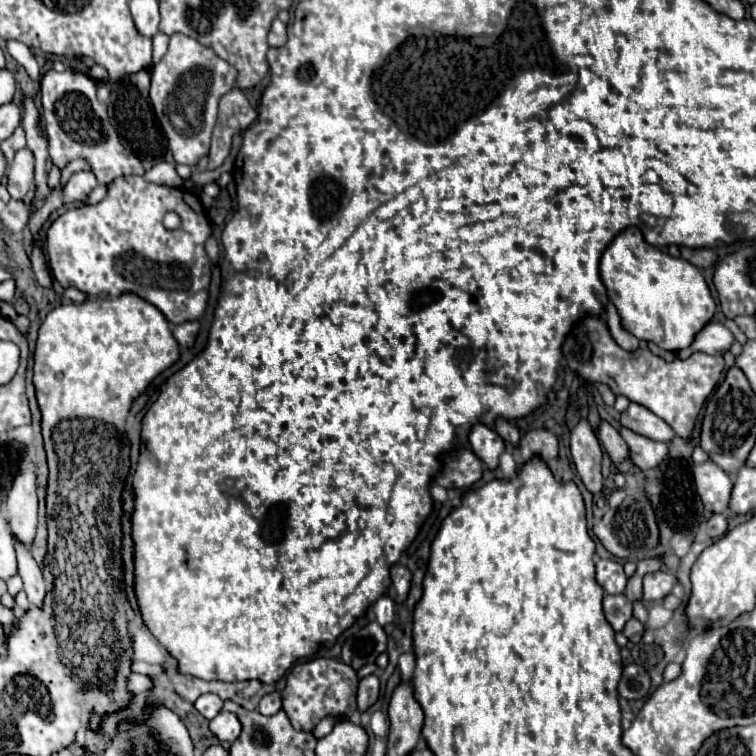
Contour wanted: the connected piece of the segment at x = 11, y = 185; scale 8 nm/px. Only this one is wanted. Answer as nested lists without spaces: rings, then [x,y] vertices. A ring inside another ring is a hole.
[[[21,148],[17,150],[11,166],[9,166],[9,172],[7,172],[7,188],[9,188],[9,194],[11,198],[15,200],[23,200],[25,194],[29,192],[31,184],[33,184],[33,152],[29,148]]]

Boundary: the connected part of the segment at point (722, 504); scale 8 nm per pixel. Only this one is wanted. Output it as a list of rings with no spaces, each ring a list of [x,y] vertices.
[[[703,462],[693,466],[693,478],[705,510],[721,512],[721,514],[729,510],[729,496],[733,488],[729,474],[725,474],[713,462]]]

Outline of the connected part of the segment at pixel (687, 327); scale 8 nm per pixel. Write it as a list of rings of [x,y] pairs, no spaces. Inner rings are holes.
[[[629,226],[613,238],[613,242],[603,252],[599,270],[601,270],[601,280],[607,288],[609,300],[615,304],[623,326],[631,334],[635,334],[639,340],[655,342],[657,346],[661,346],[665,350],[687,348],[691,344],[693,336],[715,314],[715,302],[711,298],[711,292],[709,292],[699,268],[695,268],[691,262],[685,262],[681,258],[671,258],[669,254],[661,252],[655,246],[649,246],[637,226]]]

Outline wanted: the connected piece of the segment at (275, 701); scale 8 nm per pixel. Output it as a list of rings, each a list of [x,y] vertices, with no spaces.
[[[271,692],[271,694],[265,694],[259,702],[259,708],[257,708],[261,714],[265,716],[273,716],[275,712],[281,710],[281,696],[279,692]]]

